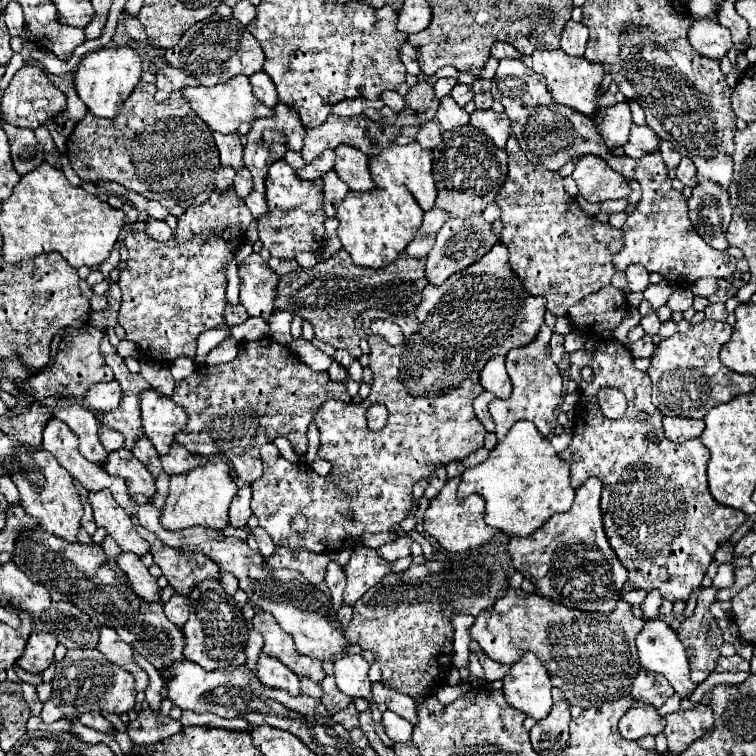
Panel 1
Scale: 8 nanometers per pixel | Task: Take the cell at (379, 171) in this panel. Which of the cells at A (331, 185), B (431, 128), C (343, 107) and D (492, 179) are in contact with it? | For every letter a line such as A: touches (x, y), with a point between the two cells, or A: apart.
A: apart
B: touches (422, 146)
C: apart
D: touches (433, 177)

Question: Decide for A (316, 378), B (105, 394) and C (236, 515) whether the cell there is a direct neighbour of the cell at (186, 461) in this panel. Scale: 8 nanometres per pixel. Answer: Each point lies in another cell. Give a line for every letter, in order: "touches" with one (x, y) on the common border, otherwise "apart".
A: touches (188, 450)
B: apart
C: apart

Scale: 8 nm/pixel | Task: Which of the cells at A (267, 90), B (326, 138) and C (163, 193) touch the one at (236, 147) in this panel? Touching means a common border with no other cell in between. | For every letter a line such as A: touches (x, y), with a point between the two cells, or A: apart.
A: apart
B: apart
C: touches (216, 149)

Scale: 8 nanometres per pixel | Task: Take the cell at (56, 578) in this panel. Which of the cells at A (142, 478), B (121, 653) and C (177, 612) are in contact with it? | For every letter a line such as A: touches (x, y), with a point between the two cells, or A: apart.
A: apart
B: touches (116, 633)
C: touches (169, 619)

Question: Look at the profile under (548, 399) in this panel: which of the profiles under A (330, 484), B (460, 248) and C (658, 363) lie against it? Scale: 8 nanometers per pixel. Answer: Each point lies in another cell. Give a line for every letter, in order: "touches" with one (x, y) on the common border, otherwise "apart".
A: touches (527, 343)
B: apart
C: apart

